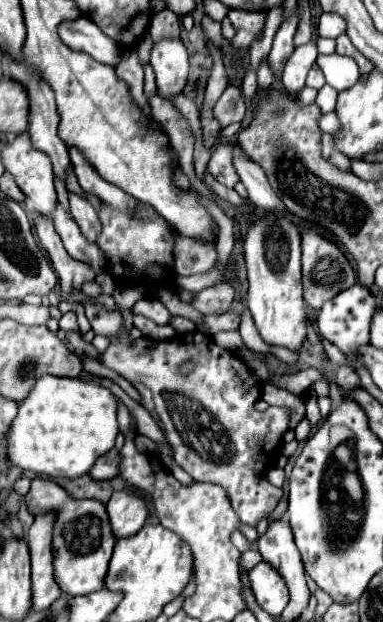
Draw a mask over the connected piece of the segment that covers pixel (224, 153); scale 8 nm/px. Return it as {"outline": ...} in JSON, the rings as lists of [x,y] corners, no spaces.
{"outline":[[[221,141],[215,145],[215,151],[211,153],[211,159],[207,163],[207,171],[213,175],[215,181],[227,187],[235,187],[235,183],[239,181],[239,175],[235,173],[233,145],[229,141]]]}

